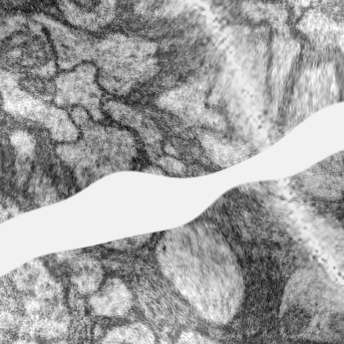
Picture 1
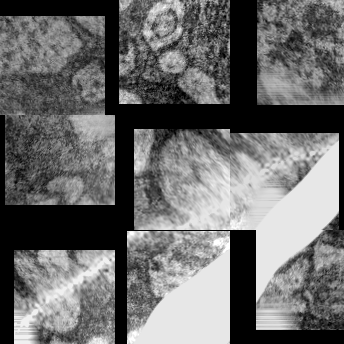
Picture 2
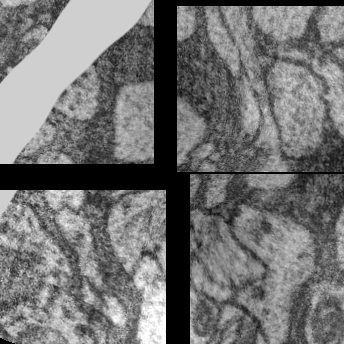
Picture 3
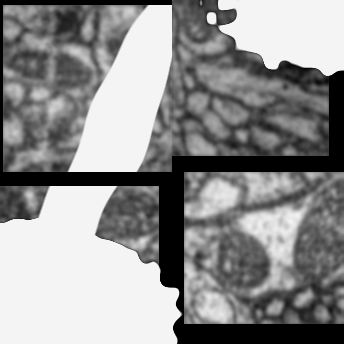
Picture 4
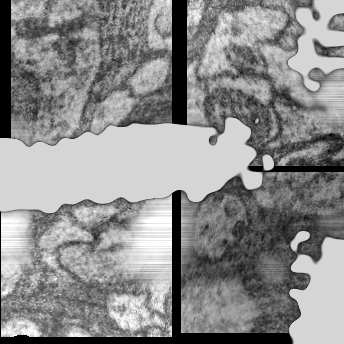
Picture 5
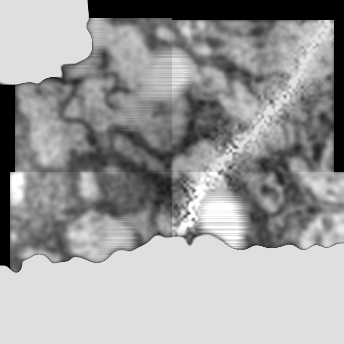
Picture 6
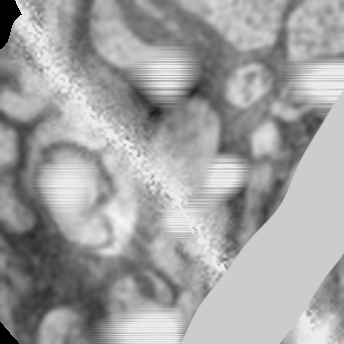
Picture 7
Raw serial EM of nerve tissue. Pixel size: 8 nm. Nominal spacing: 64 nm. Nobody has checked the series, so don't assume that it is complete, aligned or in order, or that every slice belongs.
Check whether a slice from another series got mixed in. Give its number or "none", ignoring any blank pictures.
4

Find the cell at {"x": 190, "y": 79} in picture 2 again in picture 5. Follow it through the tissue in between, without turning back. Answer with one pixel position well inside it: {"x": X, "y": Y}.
{"x": 114, "y": 107}

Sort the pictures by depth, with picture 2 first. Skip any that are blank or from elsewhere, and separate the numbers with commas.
2, 5, 7, 1, 3, 6

